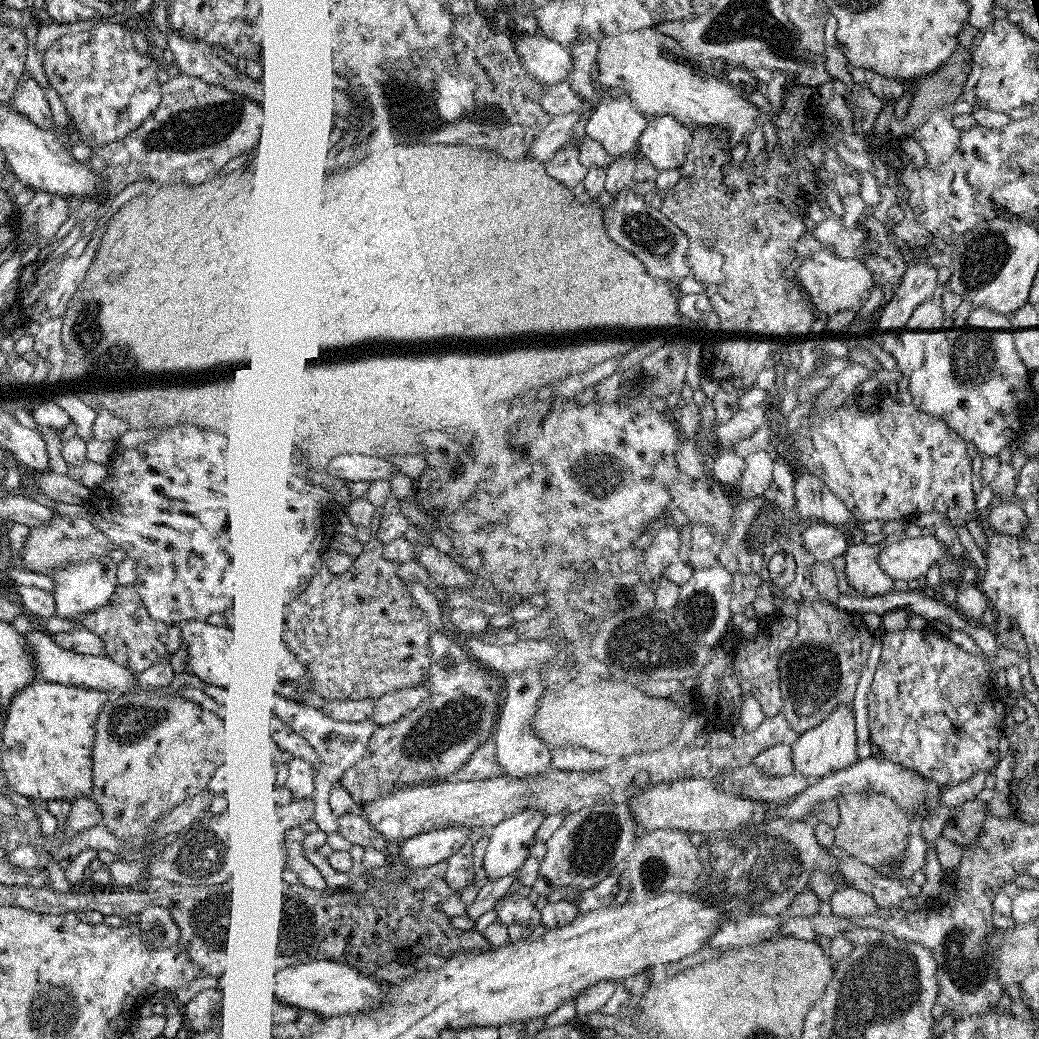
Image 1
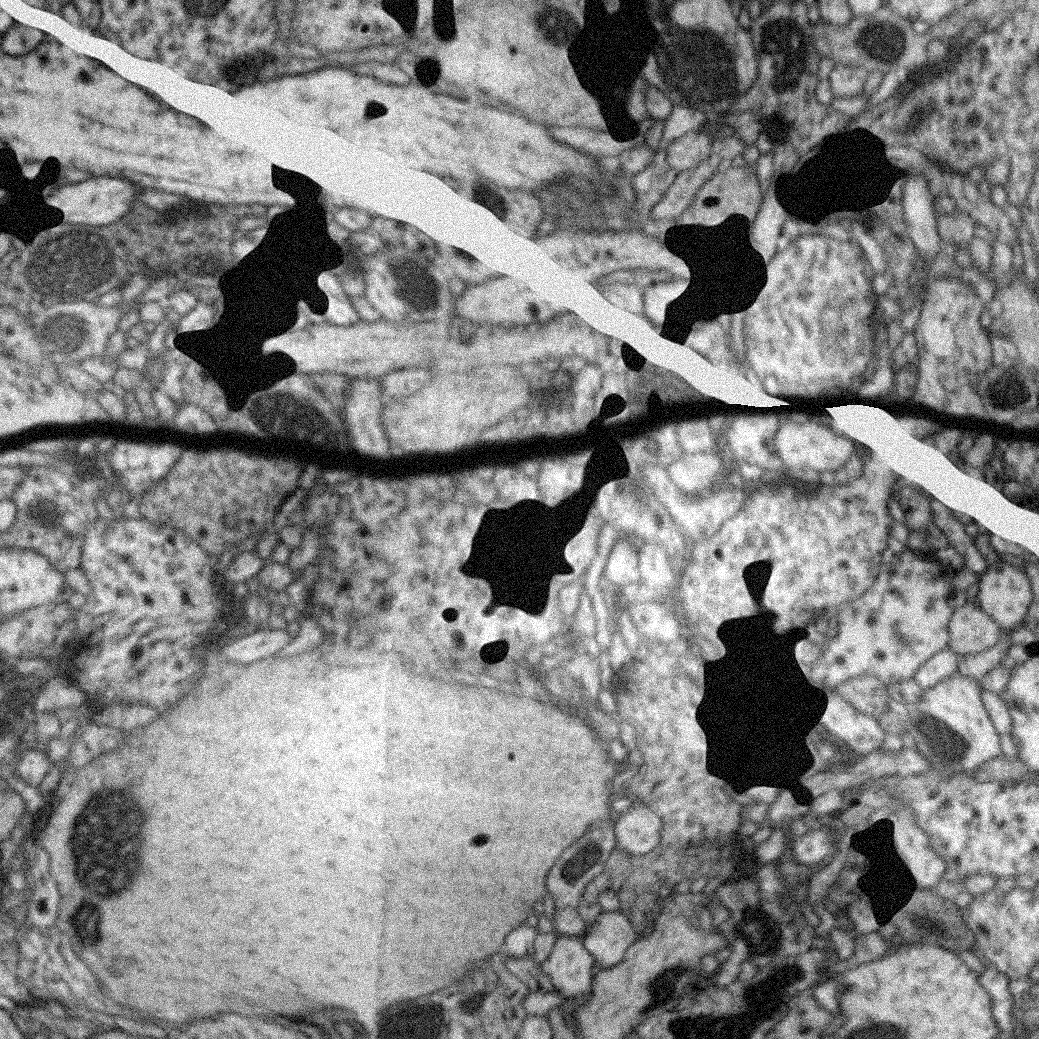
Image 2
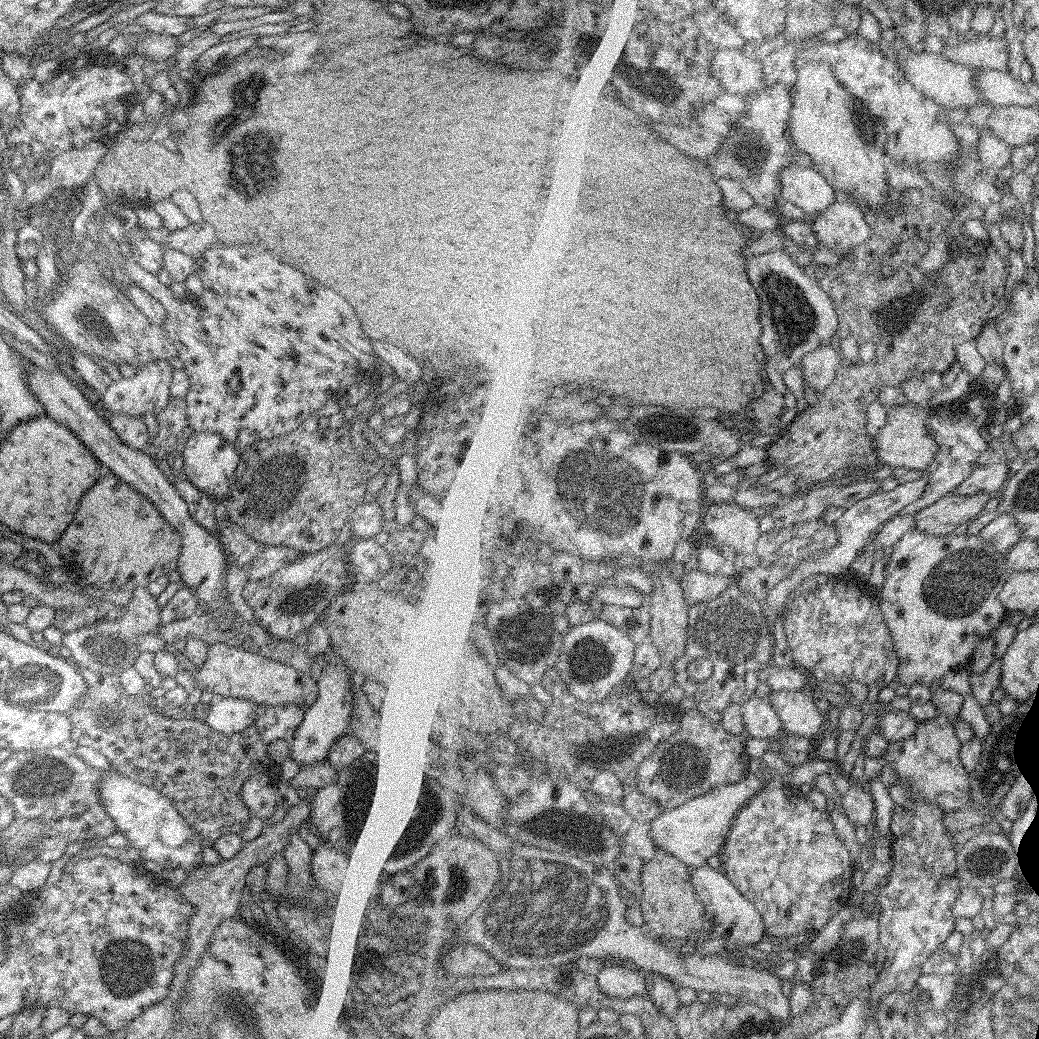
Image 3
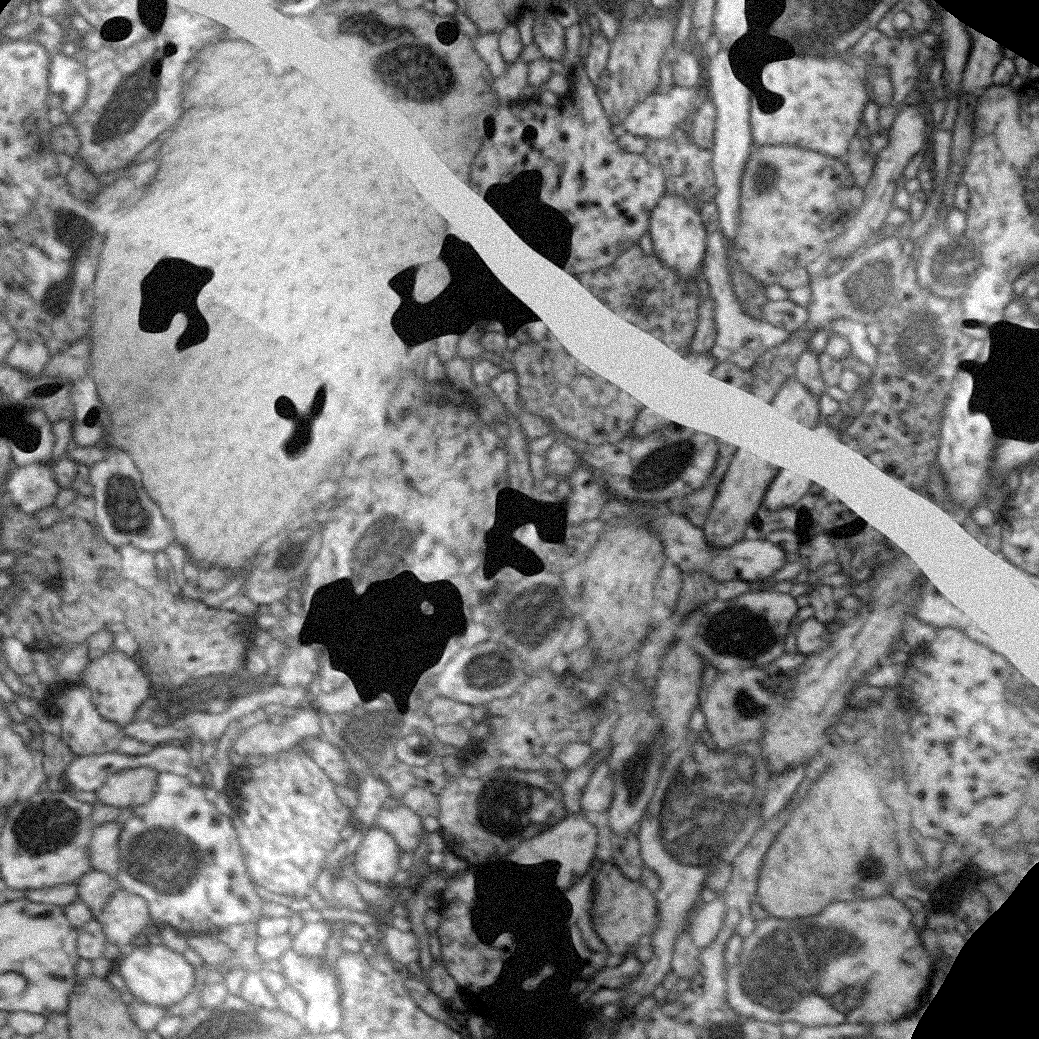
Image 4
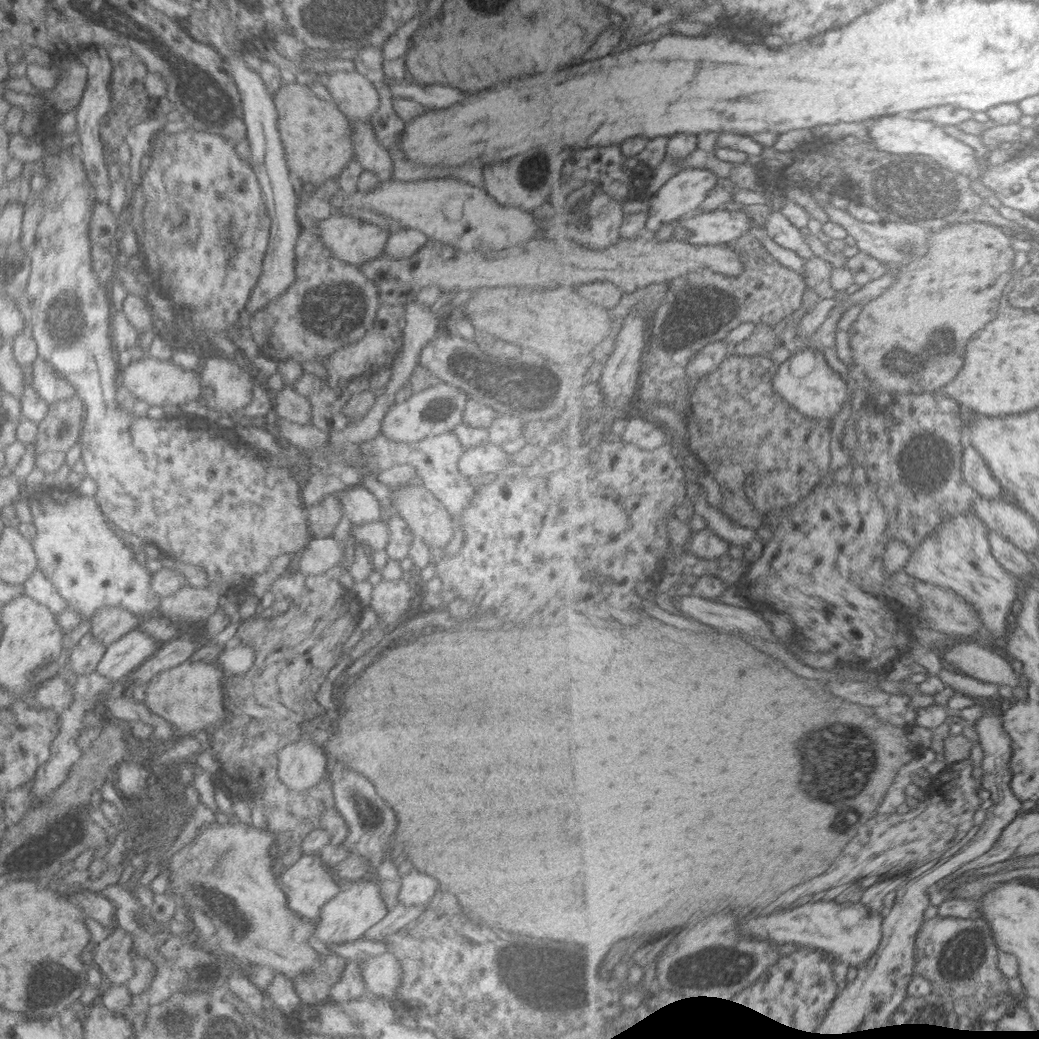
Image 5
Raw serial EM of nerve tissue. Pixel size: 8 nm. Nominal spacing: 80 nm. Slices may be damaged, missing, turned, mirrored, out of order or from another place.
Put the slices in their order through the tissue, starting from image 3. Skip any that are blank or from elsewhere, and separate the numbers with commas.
3, 4, 1, 2, 5

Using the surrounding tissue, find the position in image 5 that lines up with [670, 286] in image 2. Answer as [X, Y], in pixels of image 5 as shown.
[356, 227]

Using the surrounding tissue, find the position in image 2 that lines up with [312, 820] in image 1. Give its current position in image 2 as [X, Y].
[139, 353]

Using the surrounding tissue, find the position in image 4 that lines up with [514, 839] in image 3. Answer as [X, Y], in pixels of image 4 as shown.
[685, 722]

